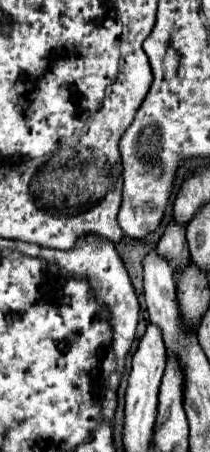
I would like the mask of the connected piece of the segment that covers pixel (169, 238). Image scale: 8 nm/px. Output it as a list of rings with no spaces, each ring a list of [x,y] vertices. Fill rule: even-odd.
[[[173,218],[167,224],[167,228],[165,228],[165,232],[163,232],[163,236],[161,236],[159,244],[157,244],[157,252],[161,256],[165,256],[171,264],[189,262],[189,246],[185,242],[185,230],[187,228],[177,226],[177,220]]]

